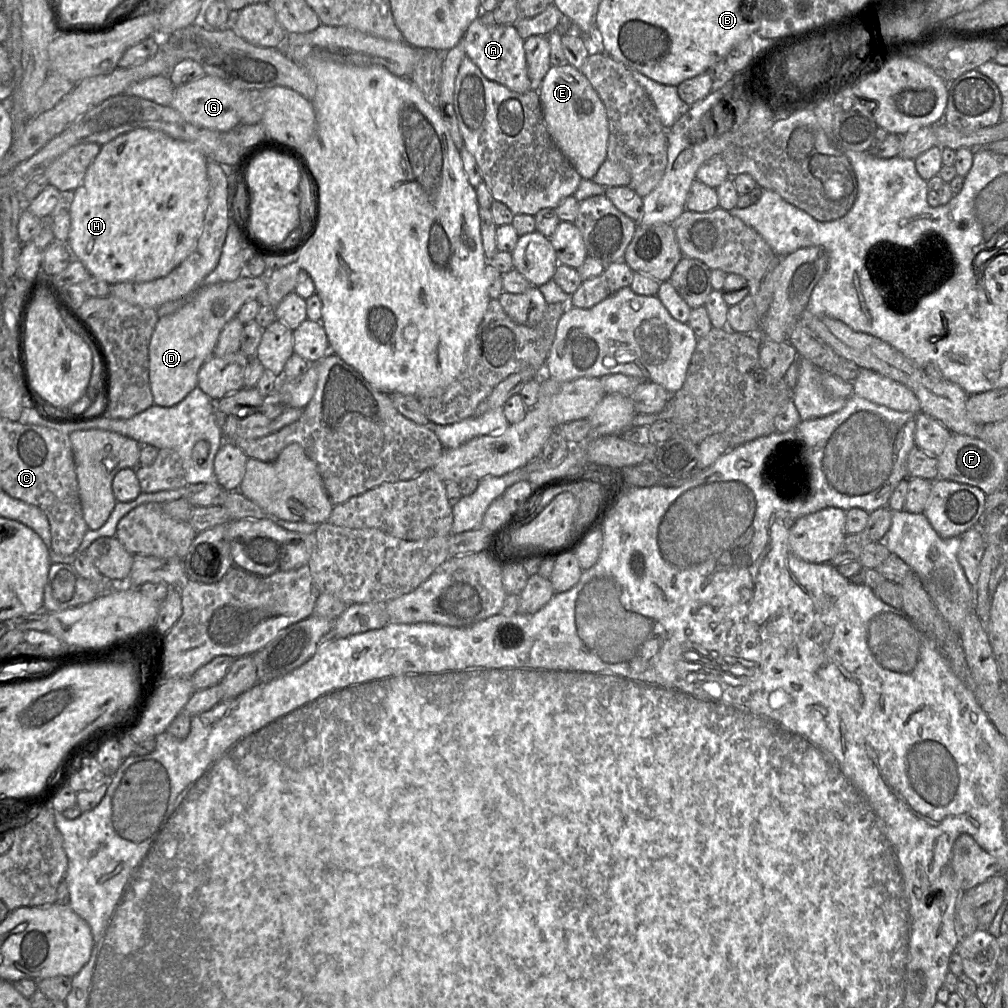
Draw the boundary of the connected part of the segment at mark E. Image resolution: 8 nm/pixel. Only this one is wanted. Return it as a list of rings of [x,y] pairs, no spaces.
[[[570,64],[550,67],[538,89],[547,131],[583,179],[591,180],[607,157],[609,127],[603,102],[589,80]]]

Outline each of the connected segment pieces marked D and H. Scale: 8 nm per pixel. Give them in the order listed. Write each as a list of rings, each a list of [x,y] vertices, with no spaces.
[[[267,275],[241,276],[230,282],[203,287],[197,295],[173,314],[158,319],[149,343],[149,382],[154,404],[174,406],[198,384],[201,366],[214,355],[219,334],[249,300],[266,302]]]
[[[146,128],[128,131],[103,144],[98,155],[89,165],[82,183],[73,191],[68,201],[71,226],[67,246],[72,256],[83,263],[91,276],[110,285],[121,282],[148,282],[168,275],[193,252],[201,234],[209,197],[207,163],[206,156],[193,144]]]

